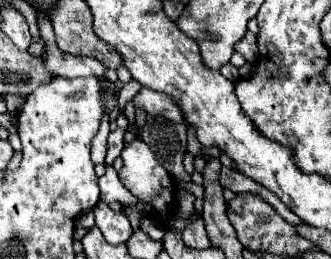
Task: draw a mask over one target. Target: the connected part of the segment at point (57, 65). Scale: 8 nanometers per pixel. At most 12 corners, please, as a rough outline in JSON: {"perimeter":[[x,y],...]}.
{"perimeter":[[51,22],[43,24],[45,70],[53,76],[103,76],[95,58],[63,54]]}

